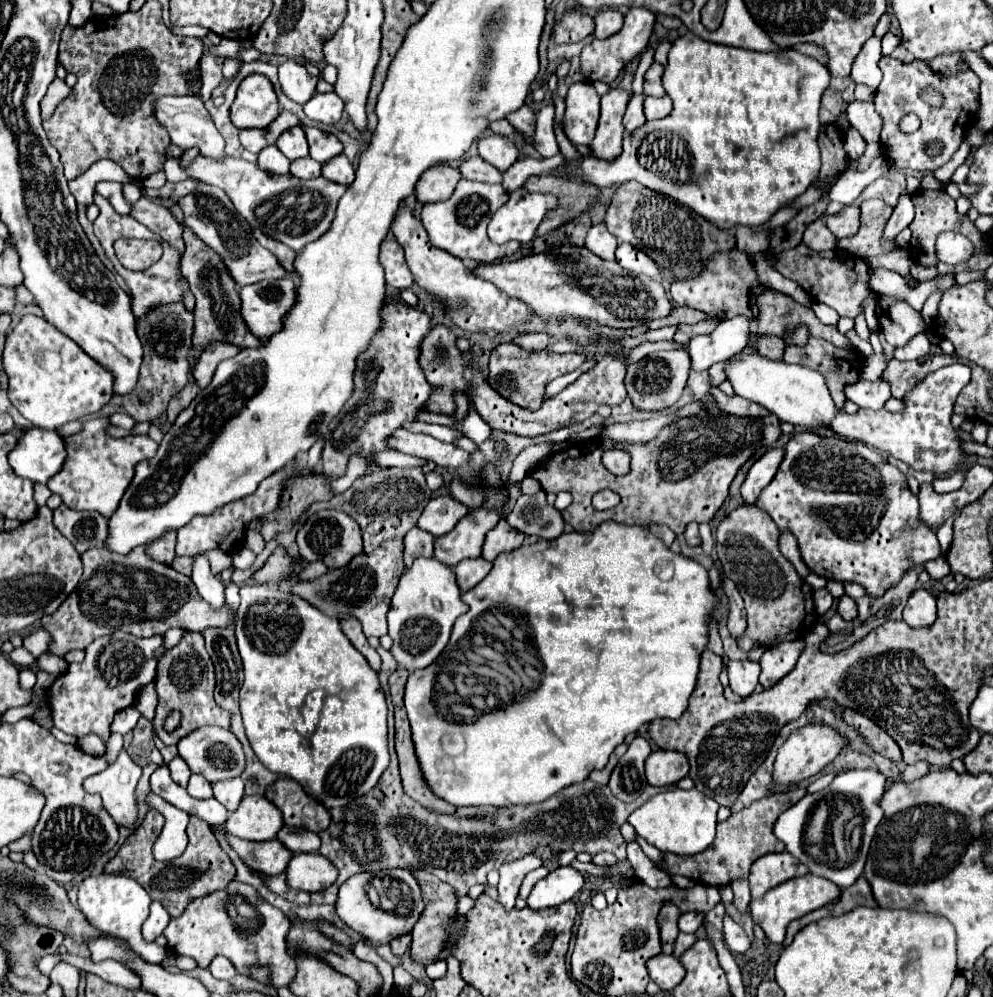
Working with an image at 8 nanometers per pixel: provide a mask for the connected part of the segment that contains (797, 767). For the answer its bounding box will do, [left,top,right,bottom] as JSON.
[774,722,846,790]

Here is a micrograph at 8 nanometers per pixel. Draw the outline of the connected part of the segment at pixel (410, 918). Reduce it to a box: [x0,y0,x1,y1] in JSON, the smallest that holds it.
[336,868,424,946]

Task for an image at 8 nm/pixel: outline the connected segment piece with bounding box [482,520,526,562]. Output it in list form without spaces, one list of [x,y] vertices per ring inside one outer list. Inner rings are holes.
[[[500,520],[500,524],[486,534],[482,558],[492,562],[492,560],[496,560],[498,554],[512,552],[512,550],[520,548],[524,544],[524,538],[526,538],[526,534],[518,532],[516,528],[512,528],[506,520]]]

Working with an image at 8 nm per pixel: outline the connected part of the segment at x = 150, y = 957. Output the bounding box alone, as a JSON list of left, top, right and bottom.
[78,874,168,964]

